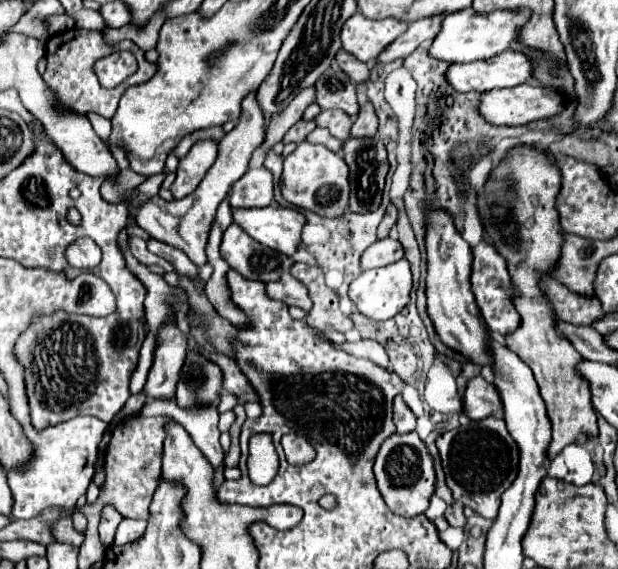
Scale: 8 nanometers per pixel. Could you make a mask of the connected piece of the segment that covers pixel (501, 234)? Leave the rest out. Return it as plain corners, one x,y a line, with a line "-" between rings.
516,146
512,154
492,170
490,182
486,182
478,200
482,224
494,240
496,250
506,258
514,288
518,290
514,306
522,316
522,324
514,334
506,336
506,346
530,366
540,386
540,396
546,402
548,418
552,422
552,442
548,448
550,460
554,460
564,446
576,442
580,434
598,434
588,382
576,372
576,364
582,356
554,330
554,310
546,302
542,290
538,290
538,278
550,274
550,262
558,258
558,242
562,242
562,238
558,238
558,230
562,228
558,226
558,214
554,210
554,194
558,194
558,186
558,170
552,168
544,150

